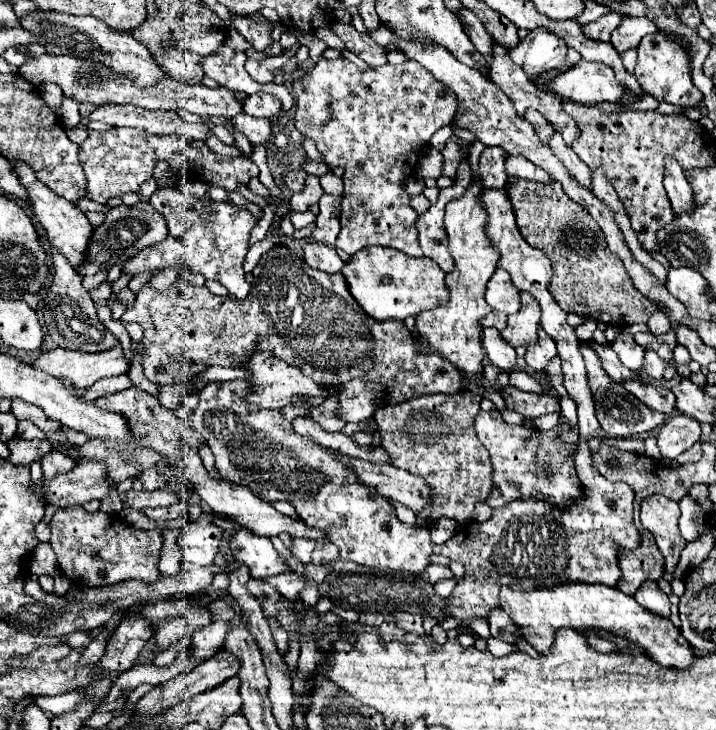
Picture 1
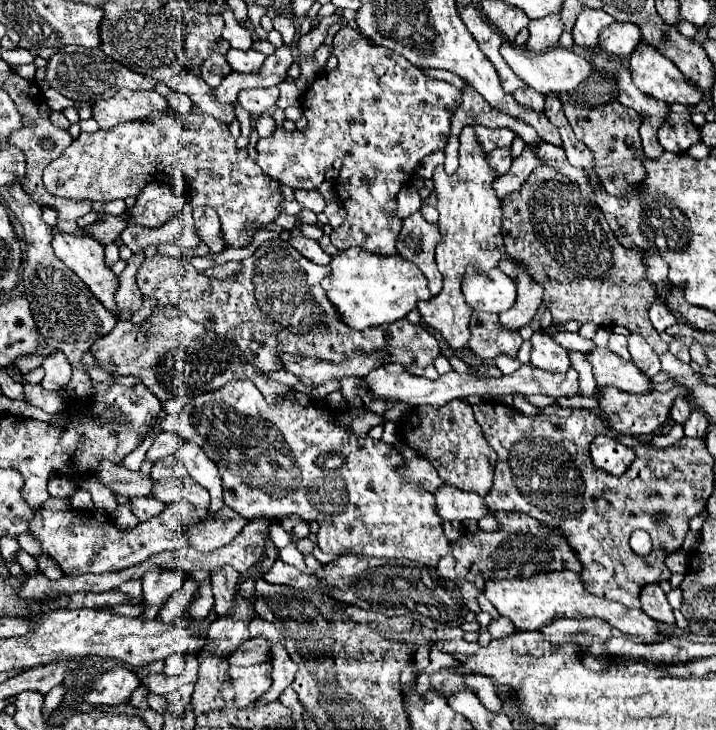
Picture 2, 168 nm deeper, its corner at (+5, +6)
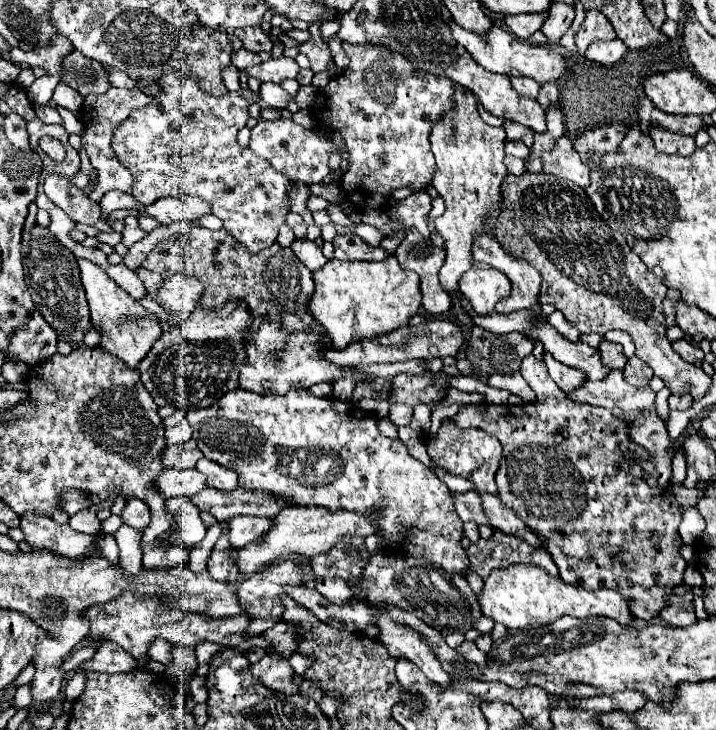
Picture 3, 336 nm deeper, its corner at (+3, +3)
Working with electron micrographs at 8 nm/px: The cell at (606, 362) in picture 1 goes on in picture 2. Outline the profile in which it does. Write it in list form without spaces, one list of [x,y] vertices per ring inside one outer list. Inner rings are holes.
[[[559,332],[559,334],[555,334],[555,340],[557,340],[565,350],[577,350],[577,352],[583,352],[583,350],[589,350],[591,346],[595,346],[591,340],[581,338],[577,332],[575,332],[575,334],[571,334],[571,332]]]

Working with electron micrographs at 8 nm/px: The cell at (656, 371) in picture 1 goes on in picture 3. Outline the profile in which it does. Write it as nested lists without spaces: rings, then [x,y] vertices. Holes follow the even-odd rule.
[[[633,355],[623,369],[623,377],[633,387],[647,387],[653,377],[653,369],[645,365],[645,361],[641,361],[637,355]]]

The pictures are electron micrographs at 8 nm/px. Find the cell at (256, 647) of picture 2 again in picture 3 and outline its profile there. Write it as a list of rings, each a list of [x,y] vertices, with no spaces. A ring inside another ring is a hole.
[[[279,621],[277,625],[273,625],[271,629],[267,629],[263,633],[263,639],[271,645],[271,653],[289,659],[297,649],[297,641],[295,641],[293,633],[295,633],[295,629],[291,625]]]

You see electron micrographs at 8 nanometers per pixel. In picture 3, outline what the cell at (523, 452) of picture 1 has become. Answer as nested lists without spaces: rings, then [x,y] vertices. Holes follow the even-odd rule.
[[[533,355],[525,357],[521,363],[520,373],[527,381],[528,385],[533,389],[536,395],[535,403],[529,403],[529,405],[493,405],[493,403],[479,403],[479,405],[463,405],[461,411],[457,413],[457,417],[453,417],[453,421],[463,427],[463,429],[469,429],[469,427],[477,427],[477,429],[483,429],[491,435],[495,435],[501,445],[503,445],[503,459],[501,459],[501,465],[499,465],[499,471],[495,475],[495,481],[497,481],[497,487],[499,487],[499,499],[501,503],[507,507],[507,509],[513,509],[513,513],[517,513],[517,517],[521,517],[521,521],[525,521],[525,525],[529,525],[529,529],[533,529],[535,533],[541,533],[541,537],[545,537],[545,541],[549,541],[549,555],[553,557],[553,561],[557,563],[559,567],[559,573],[563,577],[565,583],[571,583],[571,585],[577,585],[577,587],[583,587],[583,589],[601,589],[601,587],[607,587],[607,589],[615,589],[617,593],[621,593],[621,597],[627,601],[631,613],[637,617],[637,619],[653,619],[665,605],[667,605],[667,593],[671,593],[669,587],[673,585],[679,585],[683,581],[683,571],[685,571],[685,559],[681,557],[681,537],[679,537],[679,517],[677,513],[667,513],[667,509],[659,507],[659,503],[653,499],[653,495],[665,495],[665,489],[661,487],[649,487],[643,479],[641,479],[641,469],[637,469],[637,465],[633,465],[633,461],[619,461],[619,459],[613,459],[615,455],[615,447],[618,445],[622,449],[622,454],[625,450],[631,449],[637,453],[637,449],[641,449],[639,445],[635,445],[629,437],[629,424],[624,420],[611,415],[609,409],[601,409],[601,407],[589,407],[589,405],[579,405],[579,403],[573,403],[571,399],[567,399],[567,395],[551,381],[545,365],[535,359]]]

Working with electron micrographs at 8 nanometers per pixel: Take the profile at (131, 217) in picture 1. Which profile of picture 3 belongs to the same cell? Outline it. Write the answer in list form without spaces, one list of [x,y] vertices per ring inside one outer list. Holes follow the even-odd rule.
[[[163,197],[145,209],[161,225],[171,225],[175,221],[193,221],[203,213],[209,213],[211,207],[205,199],[197,197]]]

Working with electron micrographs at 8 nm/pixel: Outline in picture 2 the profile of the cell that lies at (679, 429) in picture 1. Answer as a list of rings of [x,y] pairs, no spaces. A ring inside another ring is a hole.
[[[685,396],[675,398],[675,402],[673,402],[673,406],[671,406],[671,418],[673,418],[675,422],[683,424],[683,422],[689,418],[689,414],[691,414],[691,404],[689,404],[689,400],[687,400]]]

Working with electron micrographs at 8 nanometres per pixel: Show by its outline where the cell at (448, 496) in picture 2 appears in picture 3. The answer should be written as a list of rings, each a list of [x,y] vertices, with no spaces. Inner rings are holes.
[[[481,493],[481,507],[483,507],[483,515],[487,517],[491,529],[507,533],[507,535],[515,535],[519,539],[525,539],[533,547],[545,547],[543,541],[521,519],[517,519],[513,515],[513,511],[505,509],[501,505],[499,497],[489,495],[489,493]]]

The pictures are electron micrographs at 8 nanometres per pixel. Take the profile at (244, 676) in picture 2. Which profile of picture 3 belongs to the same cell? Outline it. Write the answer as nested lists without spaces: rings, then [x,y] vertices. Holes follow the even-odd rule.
[[[265,655],[259,663],[249,665],[249,671],[259,677],[259,681],[277,693],[297,693],[297,687],[293,685],[293,669],[289,667],[289,661],[277,655]]]

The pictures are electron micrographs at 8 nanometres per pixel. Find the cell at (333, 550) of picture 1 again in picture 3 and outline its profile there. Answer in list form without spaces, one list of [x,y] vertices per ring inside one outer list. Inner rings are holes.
[[[293,507],[293,509],[285,509],[285,513],[281,513],[281,517],[273,517],[273,521],[277,521],[277,525],[273,525],[273,529],[269,529],[269,537],[265,537],[265,541],[261,541],[261,545],[249,545],[245,549],[237,549],[237,567],[241,573],[245,575],[253,575],[253,573],[259,573],[263,571],[267,565],[271,565],[275,559],[283,557],[283,559],[289,559],[293,555],[303,555],[303,557],[317,557],[317,553],[325,553],[325,549],[331,549],[333,547],[333,541],[337,541],[337,537],[349,533],[357,533],[359,537],[369,537],[377,531],[375,523],[371,523],[367,517],[361,517],[357,513],[351,513],[351,519],[347,519],[347,513],[345,517],[339,513],[329,513],[327,509],[321,509],[321,507]]]

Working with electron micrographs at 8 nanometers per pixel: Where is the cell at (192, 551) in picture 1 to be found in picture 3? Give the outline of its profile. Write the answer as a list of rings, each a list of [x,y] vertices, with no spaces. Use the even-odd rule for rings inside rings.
[[[233,517],[233,521],[229,521],[229,537],[233,547],[245,547],[259,541],[271,525],[273,523],[267,517]]]

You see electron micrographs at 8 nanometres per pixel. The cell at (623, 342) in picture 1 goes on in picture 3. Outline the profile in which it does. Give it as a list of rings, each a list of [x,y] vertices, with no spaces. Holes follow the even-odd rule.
[[[601,341],[599,345],[603,363],[609,365],[611,369],[623,369],[627,363],[627,357],[623,353],[623,347],[619,343],[611,343],[611,341]]]

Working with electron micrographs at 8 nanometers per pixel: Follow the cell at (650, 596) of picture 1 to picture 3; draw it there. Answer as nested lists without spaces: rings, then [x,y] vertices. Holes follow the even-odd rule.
[[[687,591],[685,595],[677,597],[669,597],[669,605],[665,605],[665,609],[659,613],[659,617],[663,621],[667,621],[673,627],[689,627],[697,621],[695,617],[695,607],[693,607],[693,593]]]

